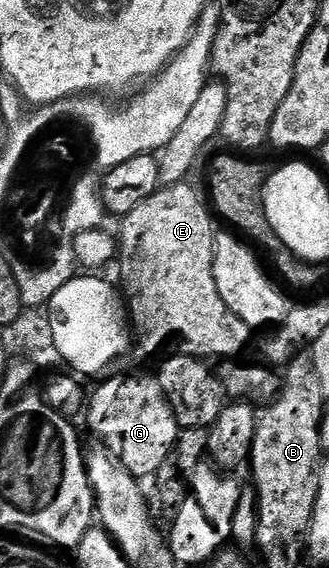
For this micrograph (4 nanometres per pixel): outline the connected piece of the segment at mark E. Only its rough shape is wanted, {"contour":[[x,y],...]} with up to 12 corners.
{"contour":[[191,183],[122,214],[118,284],[147,353],[235,359]]}

